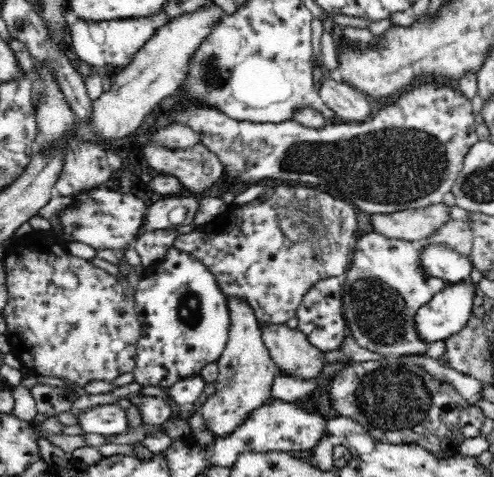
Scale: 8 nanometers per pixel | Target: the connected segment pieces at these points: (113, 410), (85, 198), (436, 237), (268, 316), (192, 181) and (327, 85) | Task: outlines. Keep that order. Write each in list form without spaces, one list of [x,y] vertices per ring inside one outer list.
[[[116,403],[96,405],[78,413],[77,423],[85,433],[102,434],[104,437],[122,434],[128,430],[126,411]]]
[[[90,189],[78,194],[75,204],[60,213],[63,226],[62,237],[69,242],[78,240],[98,250],[124,251],[130,248],[143,232],[147,215],[147,203],[133,194],[124,194],[112,189]]]
[[[450,219],[438,230],[435,230],[425,241],[433,242],[433,244],[445,244],[470,258],[473,251],[473,238],[474,235],[469,223]]]
[[[299,184],[270,187],[259,198],[233,206],[210,223],[178,235],[173,247],[200,261],[216,277],[220,290],[228,300],[243,300],[251,306],[260,326],[284,325],[302,303],[303,296],[319,280],[343,278],[351,263],[353,248],[359,239],[354,206],[318,188]]]
[[[145,143],[143,152],[152,170],[176,176],[190,195],[200,197],[223,177],[221,160],[202,143],[177,151]]]
[[[326,76],[319,96],[346,123],[361,123],[372,116],[376,106],[360,93],[358,89],[340,81],[336,77]]]

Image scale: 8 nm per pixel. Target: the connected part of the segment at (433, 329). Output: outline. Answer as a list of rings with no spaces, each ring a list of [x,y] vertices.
[[[471,279],[447,283],[416,314],[418,335],[426,343],[435,343],[461,332],[474,319],[477,290]]]

